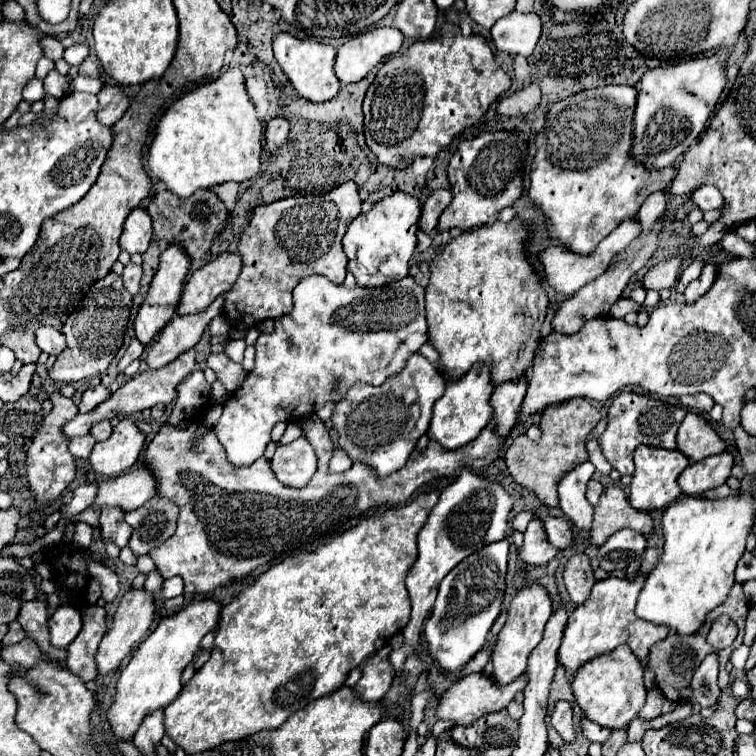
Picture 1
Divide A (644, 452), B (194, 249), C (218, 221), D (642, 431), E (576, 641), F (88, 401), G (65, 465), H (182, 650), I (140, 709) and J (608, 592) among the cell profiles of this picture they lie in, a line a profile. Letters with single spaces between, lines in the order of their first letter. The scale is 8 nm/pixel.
A
B C
D
E J
F
G
H I

